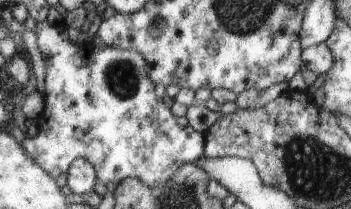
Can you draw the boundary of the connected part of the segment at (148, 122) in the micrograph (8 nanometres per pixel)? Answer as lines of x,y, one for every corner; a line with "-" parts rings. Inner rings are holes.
48,21
38,22
36,36
43,52
47,73
45,78
45,107
37,124
39,132
22,140
21,146
36,164
55,179
66,174
70,164
84,158
95,168
97,182
118,184
126,177
138,178
142,184
156,188
172,178
172,174
184,166
202,160
205,156
204,135
190,127
182,128
172,115
171,108
154,92
154,82
148,78
144,56
138,52
105,48
94,44
73,44
65,27

